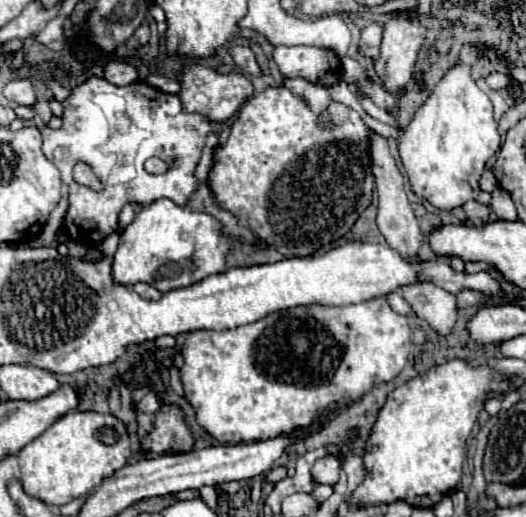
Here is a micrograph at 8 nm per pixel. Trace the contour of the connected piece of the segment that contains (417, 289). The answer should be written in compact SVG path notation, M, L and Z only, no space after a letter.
M428 281L402 285L400 293L416 315L426 319L432 329L438 333L450 333L456 323L456 297L452 293Z

